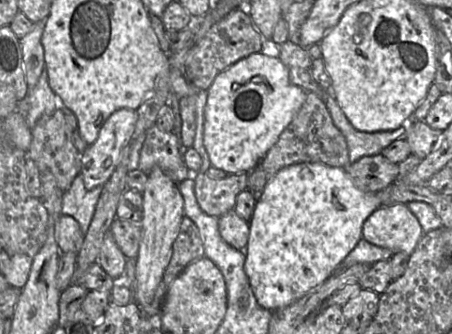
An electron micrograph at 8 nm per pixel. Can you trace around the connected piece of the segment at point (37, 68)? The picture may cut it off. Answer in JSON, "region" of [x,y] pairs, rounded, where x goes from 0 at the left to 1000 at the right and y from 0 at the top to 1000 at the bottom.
{"region":[[[100,63],[75,69],[69,93],[44,120],[55,234],[64,266],[82,251],[100,204],[97,141],[91,120],[97,78]]]}

